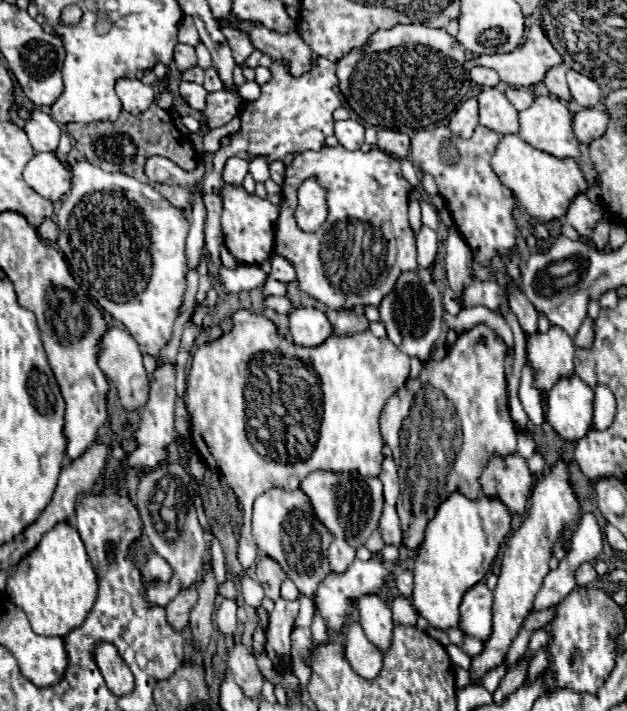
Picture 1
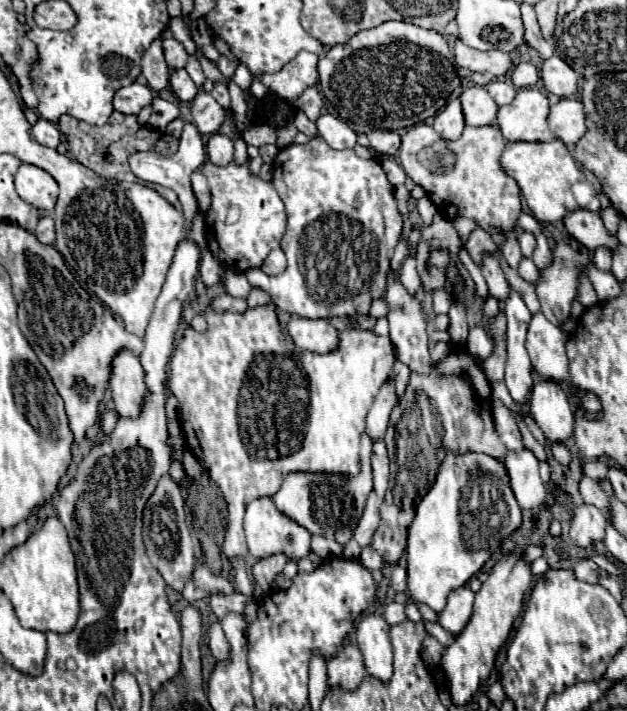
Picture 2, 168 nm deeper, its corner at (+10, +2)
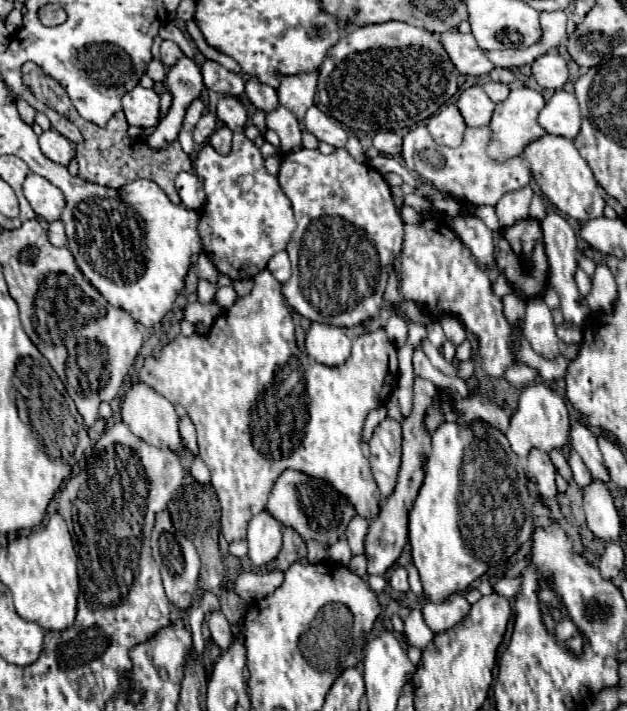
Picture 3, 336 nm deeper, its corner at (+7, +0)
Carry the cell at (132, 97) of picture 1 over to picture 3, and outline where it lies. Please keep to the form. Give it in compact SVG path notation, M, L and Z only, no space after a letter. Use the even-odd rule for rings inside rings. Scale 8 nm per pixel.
M135 86L123 96L123 112L129 126L153 128L159 122L159 96L155 90Z

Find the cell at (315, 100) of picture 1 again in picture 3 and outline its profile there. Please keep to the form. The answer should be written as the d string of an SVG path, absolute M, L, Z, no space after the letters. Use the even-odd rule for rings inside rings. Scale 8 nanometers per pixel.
M181 172L175 178L175 186L177 192L181 196L181 202L191 208L191 210L199 210L205 204L205 192L203 186L199 184L199 178L193 172Z

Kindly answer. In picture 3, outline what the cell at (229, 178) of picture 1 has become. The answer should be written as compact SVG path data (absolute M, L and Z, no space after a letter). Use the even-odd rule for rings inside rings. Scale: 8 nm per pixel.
M221 126L213 132L213 136L209 138L209 144L219 152L219 154L229 154L231 150L231 130L227 126Z

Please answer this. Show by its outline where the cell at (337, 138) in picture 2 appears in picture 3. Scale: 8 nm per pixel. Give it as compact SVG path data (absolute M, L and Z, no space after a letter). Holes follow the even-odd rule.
M311 106L305 112L303 124L305 124L305 130L311 132L319 142L327 142L335 148L343 148L347 142L347 132L343 130L343 126L335 118L323 114L317 106Z

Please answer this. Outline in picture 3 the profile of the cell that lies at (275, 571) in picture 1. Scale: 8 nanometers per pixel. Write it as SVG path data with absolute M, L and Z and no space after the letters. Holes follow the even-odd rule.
M283 528L283 548L275 558L275 562L271 564L271 568L287 570L293 562L301 560L303 556L307 556L305 540L297 532L293 532L293 528Z

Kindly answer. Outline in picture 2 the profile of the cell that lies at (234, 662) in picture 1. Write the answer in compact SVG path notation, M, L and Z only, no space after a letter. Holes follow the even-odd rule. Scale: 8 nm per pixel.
M220 624L210 626L210 652L218 662L228 662L230 660L230 644L220 628Z

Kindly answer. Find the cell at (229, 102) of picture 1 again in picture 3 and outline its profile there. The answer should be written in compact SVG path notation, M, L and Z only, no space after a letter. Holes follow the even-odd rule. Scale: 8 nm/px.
M203 114L201 120L197 122L197 126L193 128L193 140L195 144L205 144L209 140L209 136L213 134L217 122L215 122L215 114Z

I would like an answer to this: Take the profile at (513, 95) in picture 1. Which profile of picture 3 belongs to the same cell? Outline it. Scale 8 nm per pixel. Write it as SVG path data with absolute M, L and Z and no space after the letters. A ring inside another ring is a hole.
M493 80L483 82L483 90L487 92L487 96L493 102L503 102L509 96L509 86L507 84L501 84L501 82L493 82Z

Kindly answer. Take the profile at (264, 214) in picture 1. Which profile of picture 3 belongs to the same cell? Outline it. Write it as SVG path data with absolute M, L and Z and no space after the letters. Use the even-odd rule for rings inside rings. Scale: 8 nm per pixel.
M223 96L217 104L217 116L233 130L233 146L231 152L223 156L207 143L193 162L207 196L199 212L199 236L205 254L221 274L231 280L245 280L257 276L265 270L273 254L285 250L295 230L295 218L291 200L281 190L277 178L265 170L259 146L245 136L245 106L233 96Z

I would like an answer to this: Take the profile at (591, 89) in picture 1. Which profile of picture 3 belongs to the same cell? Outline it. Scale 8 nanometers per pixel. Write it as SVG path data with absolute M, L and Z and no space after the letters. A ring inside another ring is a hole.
M543 54L531 64L531 74L539 86L561 90L567 82L567 62L559 54Z

